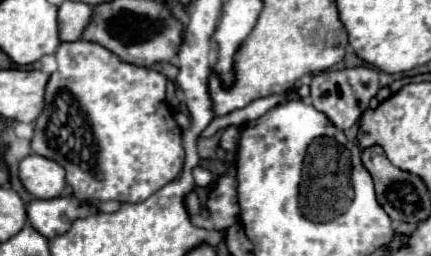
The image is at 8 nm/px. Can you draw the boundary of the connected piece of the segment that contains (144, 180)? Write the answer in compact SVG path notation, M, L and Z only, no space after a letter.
M81 39L61 43L55 59L59 69L47 81L45 107L35 119L31 149L65 169L65 181L77 199L141 203L181 173L185 151L181 145L181 129L165 103L167 77L163 73L123 63L99 43Z

